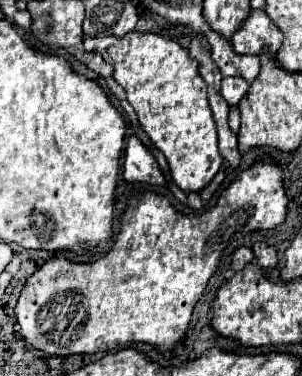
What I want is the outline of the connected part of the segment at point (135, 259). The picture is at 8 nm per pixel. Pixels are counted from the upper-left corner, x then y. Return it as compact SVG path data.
M272 158L256 162L242 172L220 196L212 210L200 214L180 214L170 202L154 192L144 192L128 200L128 210L122 216L122 230L114 248L100 260L88 264L74 264L66 258L52 258L38 268L24 284L16 304L16 320L20 336L36 350L48 356L96 354L110 352L128 342L146 342L156 350L172 350L186 334L192 310L206 290L208 280L220 264L226 242L234 234L248 234L254 230L270 230L286 218L286 192L282 186L282 170L272 164Z

